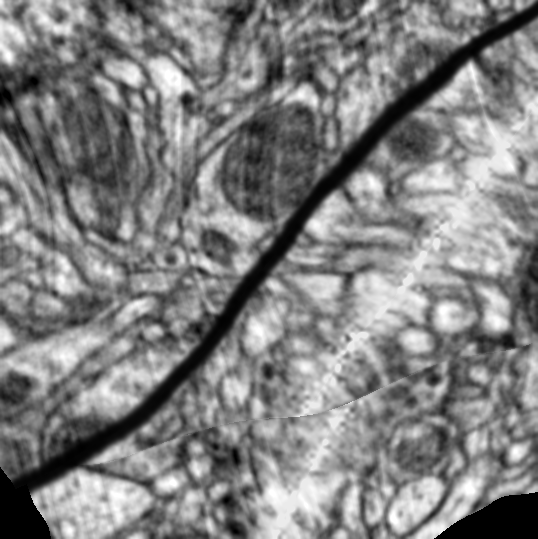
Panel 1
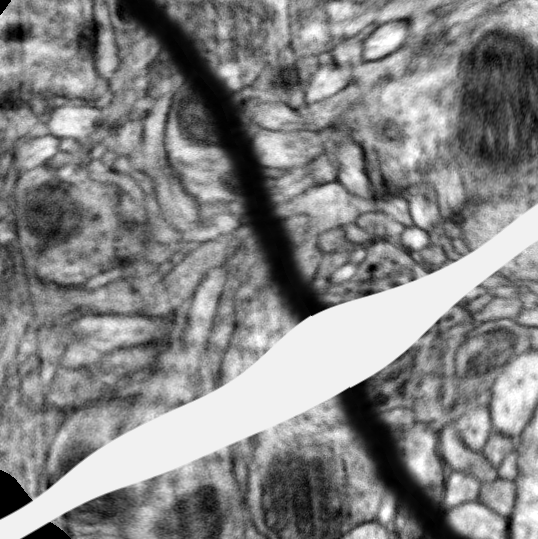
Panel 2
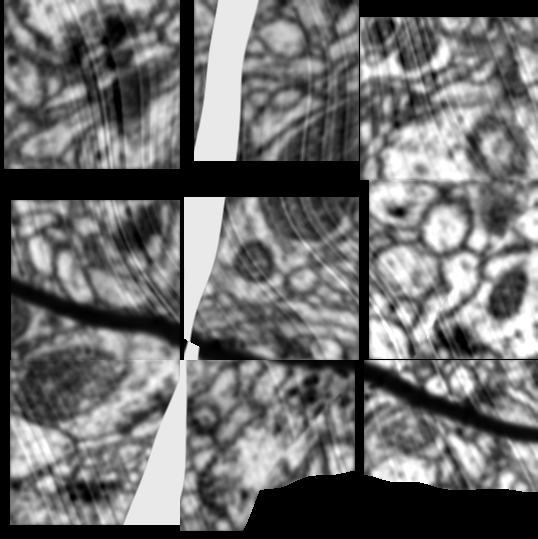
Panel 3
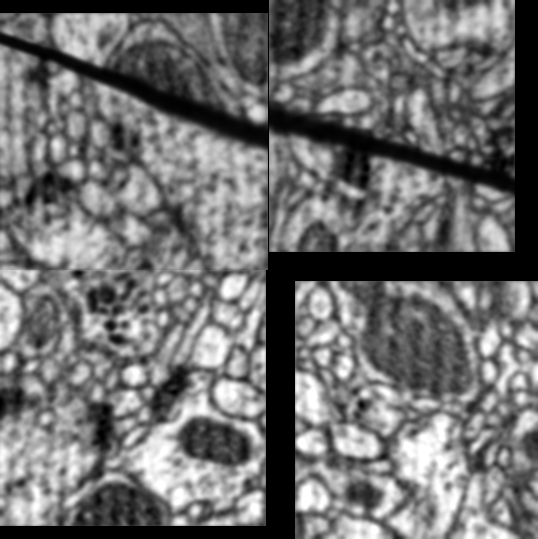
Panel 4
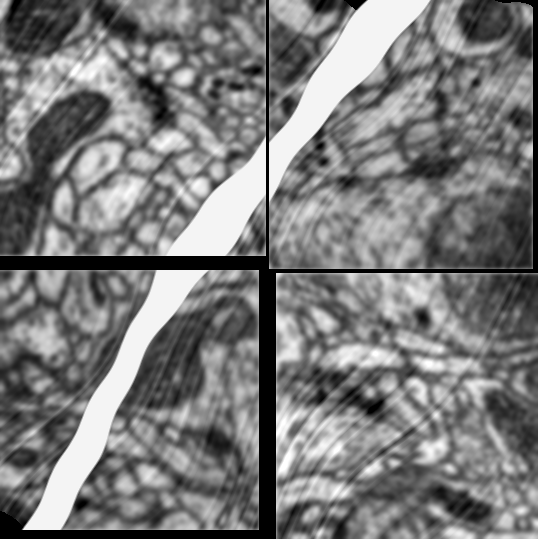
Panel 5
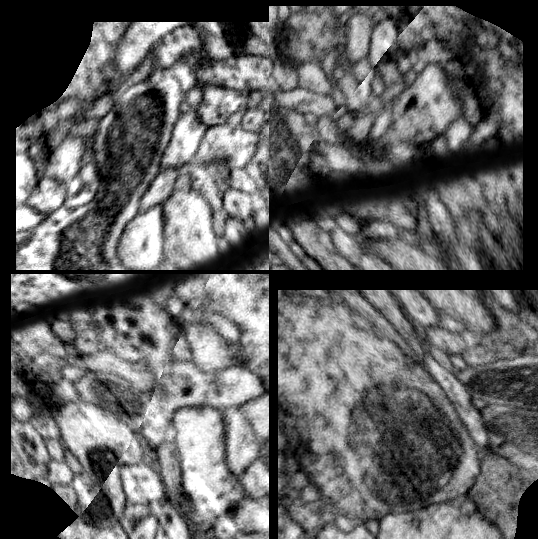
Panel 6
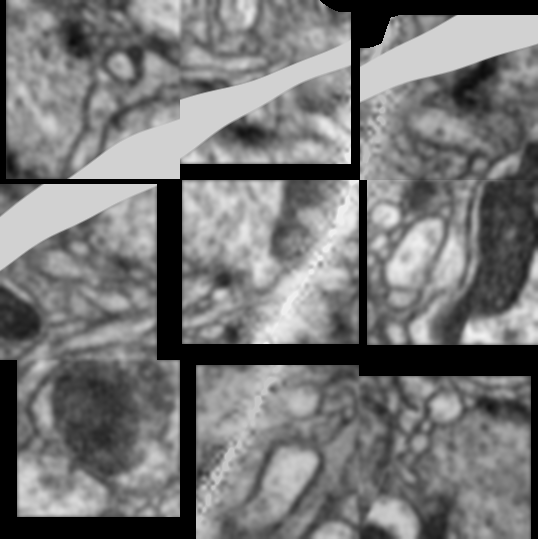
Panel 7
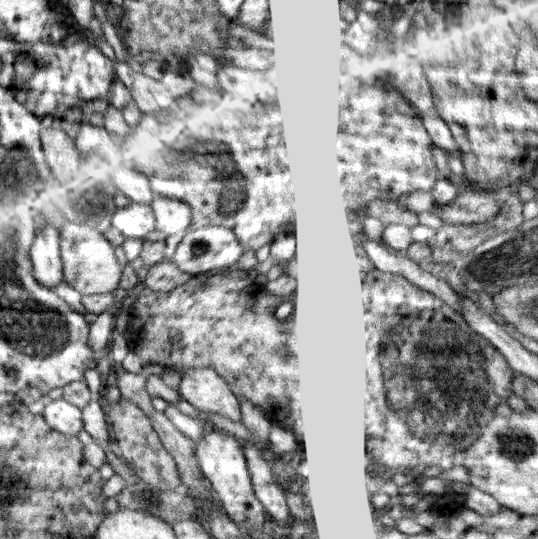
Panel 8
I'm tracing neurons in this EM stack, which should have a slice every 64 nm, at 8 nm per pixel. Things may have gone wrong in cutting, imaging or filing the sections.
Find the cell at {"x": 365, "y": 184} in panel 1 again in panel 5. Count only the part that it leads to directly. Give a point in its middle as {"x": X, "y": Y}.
{"x": 57, "y": 249}

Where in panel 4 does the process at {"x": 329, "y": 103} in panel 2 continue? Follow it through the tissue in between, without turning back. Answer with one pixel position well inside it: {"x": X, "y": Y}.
{"x": 315, "y": 443}

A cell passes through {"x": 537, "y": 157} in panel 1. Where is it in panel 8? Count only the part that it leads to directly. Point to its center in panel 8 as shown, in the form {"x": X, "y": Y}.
{"x": 19, "y": 336}

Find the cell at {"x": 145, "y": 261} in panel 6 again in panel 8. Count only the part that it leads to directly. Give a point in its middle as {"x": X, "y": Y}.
{"x": 43, "y": 254}

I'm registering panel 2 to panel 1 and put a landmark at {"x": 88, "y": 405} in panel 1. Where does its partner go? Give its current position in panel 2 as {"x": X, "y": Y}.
{"x": 268, "y": 459}

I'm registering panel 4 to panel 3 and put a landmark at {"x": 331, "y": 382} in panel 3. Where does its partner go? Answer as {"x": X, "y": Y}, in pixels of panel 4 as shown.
{"x": 135, "y": 276}

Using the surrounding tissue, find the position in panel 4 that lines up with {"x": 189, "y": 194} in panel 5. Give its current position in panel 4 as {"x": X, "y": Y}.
{"x": 257, "y": 305}

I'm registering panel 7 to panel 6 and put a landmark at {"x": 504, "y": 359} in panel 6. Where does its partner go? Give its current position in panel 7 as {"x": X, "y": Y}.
{"x": 22, "y": 286}

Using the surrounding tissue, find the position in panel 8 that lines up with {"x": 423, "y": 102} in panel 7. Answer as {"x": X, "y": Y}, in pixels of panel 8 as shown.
{"x": 101, "y": 44}

